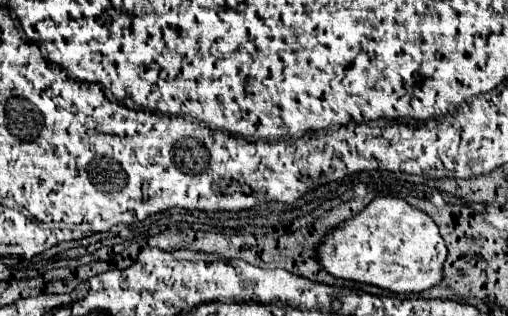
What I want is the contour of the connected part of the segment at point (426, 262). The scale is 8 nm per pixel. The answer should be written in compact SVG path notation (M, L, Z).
M394 196L376 198L372 204L368 204L368 208L364 208L352 220L338 226L330 236L326 236L320 246L320 264L324 266L326 272L334 274L336 278L348 278L356 282L374 284L396 294L422 292L440 284L444 280L444 260L446 260L446 244L442 236L438 234L438 226L432 222L432 218L428 218L418 208Z

